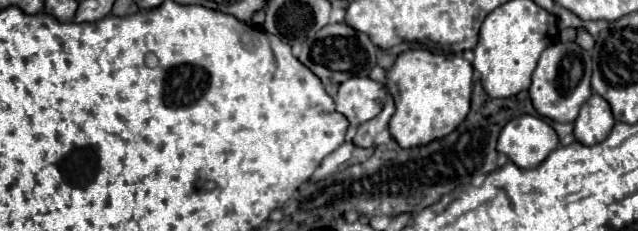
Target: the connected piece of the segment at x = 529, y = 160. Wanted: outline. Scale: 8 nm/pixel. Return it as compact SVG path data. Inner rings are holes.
M533 115L511 119L503 127L497 141L497 151L505 153L515 165L523 169L539 167L539 163L543 163L543 159L547 159L555 147L559 147L555 129L541 117Z

